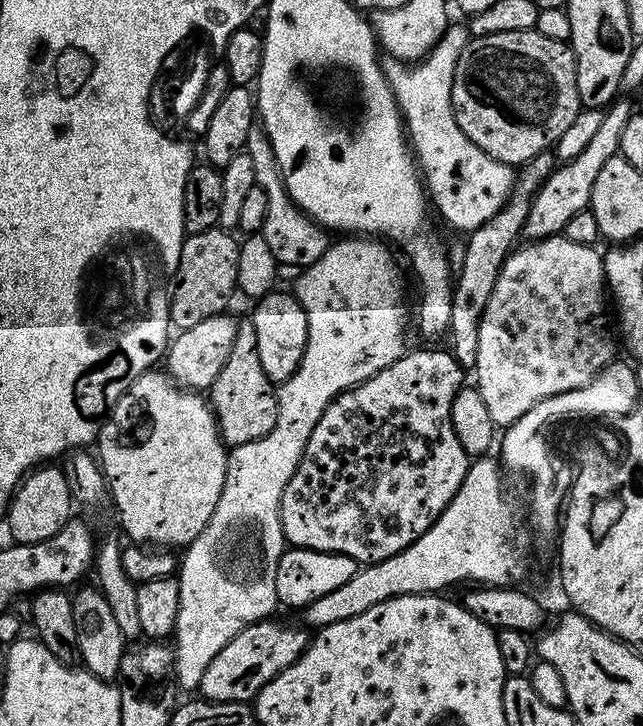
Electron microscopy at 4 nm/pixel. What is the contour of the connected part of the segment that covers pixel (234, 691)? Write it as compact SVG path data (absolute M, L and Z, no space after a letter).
M276 618L259 620L257 624L246 626L238 634L234 634L234 638L230 638L230 642L226 642L226 646L222 646L218 654L214 654L214 658L210 658L210 666L206 666L206 674L202 674L200 679L199 695L213 704L242 704L255 701L262 686L266 686L270 678L282 674L286 666L293 664L308 649L309 633L303 627L300 628L295 628L292 624L279 624Z

